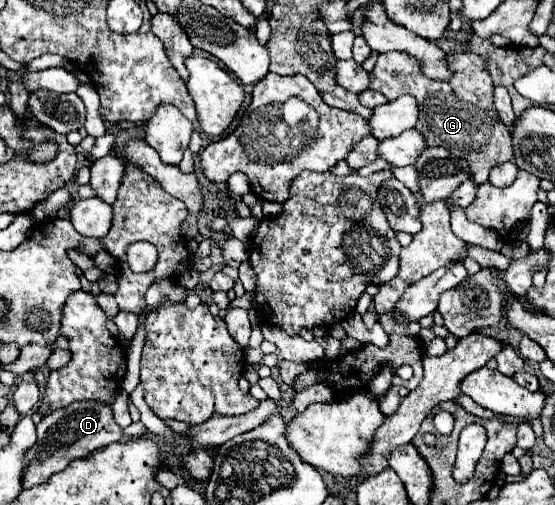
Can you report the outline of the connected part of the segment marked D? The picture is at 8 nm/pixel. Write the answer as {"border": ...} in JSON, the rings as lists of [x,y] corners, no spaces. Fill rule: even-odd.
{"border":[[[75,401],[69,407],[57,409],[37,425],[37,443],[27,451],[27,467],[23,471],[23,489],[47,483],[53,473],[63,471],[73,459],[87,457],[99,447],[111,445],[127,437],[125,429],[113,421],[110,405],[97,401]]]}

